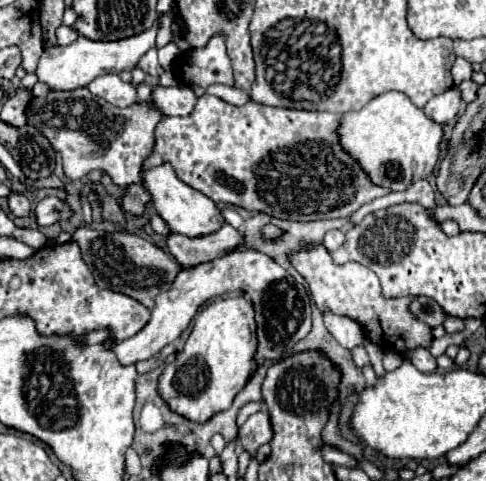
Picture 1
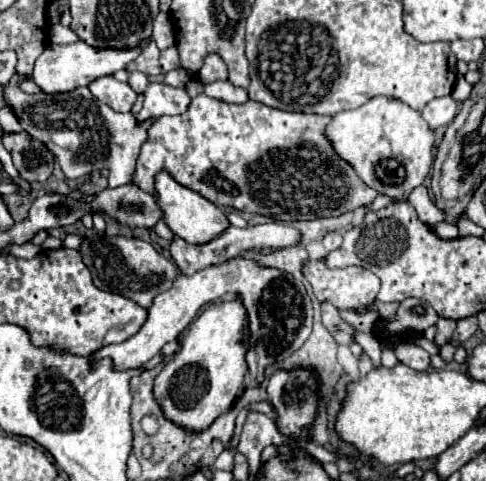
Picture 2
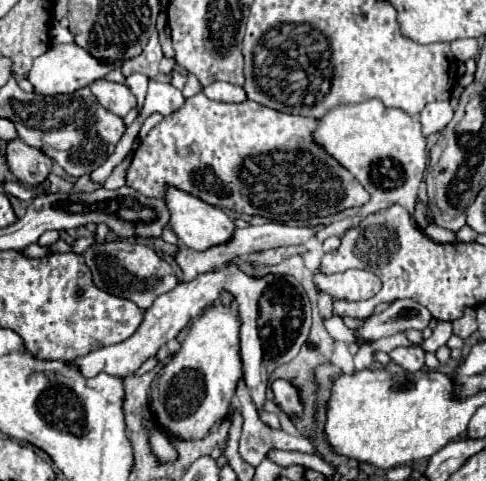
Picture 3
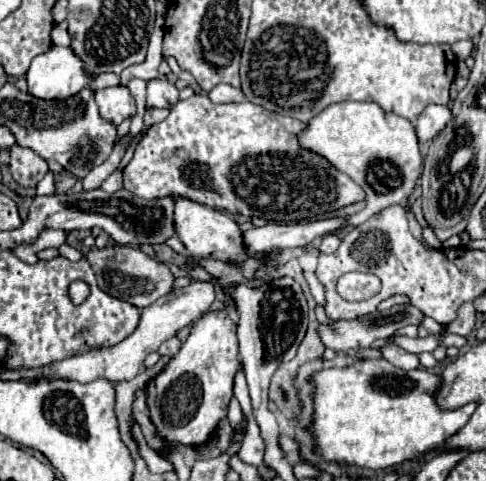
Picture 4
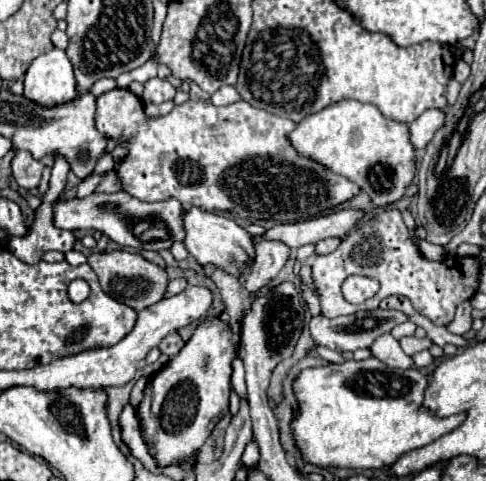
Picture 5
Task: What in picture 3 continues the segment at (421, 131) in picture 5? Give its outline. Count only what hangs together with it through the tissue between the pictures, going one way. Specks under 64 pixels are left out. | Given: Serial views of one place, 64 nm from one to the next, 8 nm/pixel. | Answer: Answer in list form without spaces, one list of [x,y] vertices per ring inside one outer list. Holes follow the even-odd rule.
[[[450,100],[426,104],[426,108],[420,112],[420,122],[422,122],[424,136],[436,134],[442,128],[446,128],[446,124],[452,120],[452,116],[454,116],[454,108],[452,108]]]

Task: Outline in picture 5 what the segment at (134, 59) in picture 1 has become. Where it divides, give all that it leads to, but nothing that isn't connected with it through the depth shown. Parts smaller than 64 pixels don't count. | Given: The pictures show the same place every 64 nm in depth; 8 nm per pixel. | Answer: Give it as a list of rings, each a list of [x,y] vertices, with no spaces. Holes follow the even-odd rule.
[[[52,48],[38,56],[24,78],[24,96],[42,106],[56,106],[76,98],[76,76],[66,52]]]

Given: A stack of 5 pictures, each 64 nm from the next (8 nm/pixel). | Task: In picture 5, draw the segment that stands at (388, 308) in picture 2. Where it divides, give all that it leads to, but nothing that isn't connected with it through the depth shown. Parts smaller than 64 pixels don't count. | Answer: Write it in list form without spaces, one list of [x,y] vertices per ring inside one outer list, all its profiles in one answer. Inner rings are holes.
[[[348,276],[342,284],[342,296],[352,304],[360,304],[372,298],[378,292],[378,288],[378,280],[372,280],[368,276]]]

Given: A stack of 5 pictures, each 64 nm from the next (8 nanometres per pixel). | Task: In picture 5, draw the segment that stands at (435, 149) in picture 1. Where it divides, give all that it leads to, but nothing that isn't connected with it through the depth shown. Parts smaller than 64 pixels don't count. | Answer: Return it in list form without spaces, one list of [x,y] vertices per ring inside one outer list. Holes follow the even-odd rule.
[[[342,100],[304,118],[290,134],[292,146],[300,156],[308,156],[346,176],[364,190],[374,208],[398,202],[416,176],[416,150],[408,136],[408,124],[388,120],[374,104]],[[419,239],[421,253],[430,260],[444,260],[451,253],[443,246],[428,243],[424,239]]]

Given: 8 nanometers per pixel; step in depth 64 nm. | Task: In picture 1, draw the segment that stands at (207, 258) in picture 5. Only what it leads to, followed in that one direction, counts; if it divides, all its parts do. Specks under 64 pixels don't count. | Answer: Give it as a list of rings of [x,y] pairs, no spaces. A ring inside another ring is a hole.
[[[160,164],[156,168],[142,170],[140,176],[142,176],[144,190],[152,196],[152,206],[156,208],[156,212],[160,214],[160,218],[168,224],[168,228],[172,232],[178,232],[184,236],[202,236],[202,234],[210,234],[210,232],[218,230],[224,224],[224,218],[222,218],[218,206],[202,192],[184,184],[176,176],[176,172],[170,164]]]

